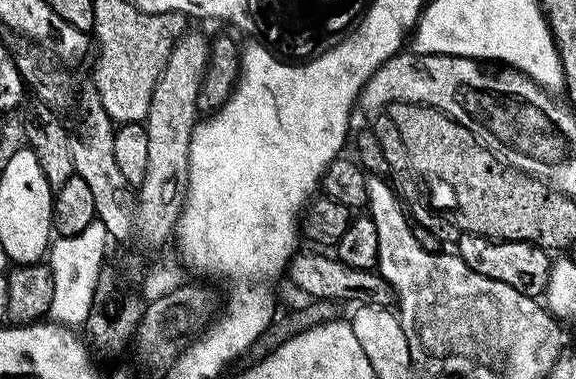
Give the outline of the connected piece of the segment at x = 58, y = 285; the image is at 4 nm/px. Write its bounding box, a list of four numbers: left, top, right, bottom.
[49,220,109,326]

